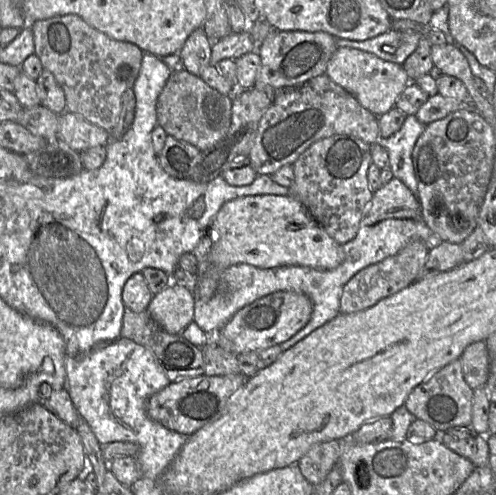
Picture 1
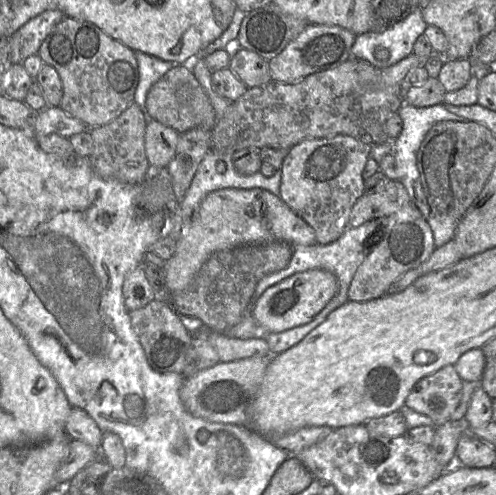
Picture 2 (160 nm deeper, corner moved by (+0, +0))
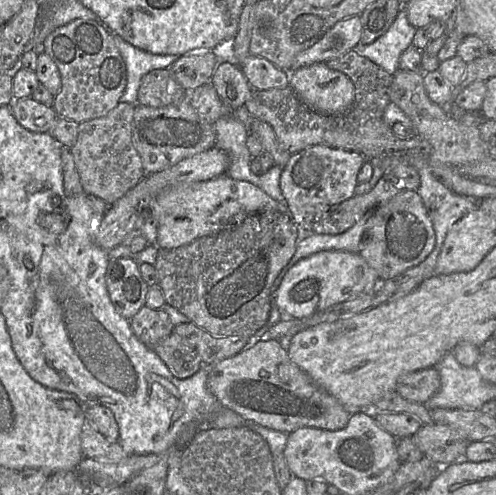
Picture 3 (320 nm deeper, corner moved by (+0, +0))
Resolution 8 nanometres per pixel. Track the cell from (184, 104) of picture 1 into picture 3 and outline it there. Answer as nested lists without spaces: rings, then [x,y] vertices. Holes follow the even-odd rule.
[[[169,68],[155,69],[144,75],[138,90],[138,103],[160,108],[182,101],[188,94]]]

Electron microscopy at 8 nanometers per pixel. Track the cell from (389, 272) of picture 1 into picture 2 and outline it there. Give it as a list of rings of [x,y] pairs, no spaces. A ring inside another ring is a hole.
[[[411,202],[382,222],[382,229],[371,239],[379,238],[380,233],[381,237],[369,245],[368,255],[351,280],[348,301],[362,303],[382,297],[397,279],[426,262],[436,249],[429,224]]]

